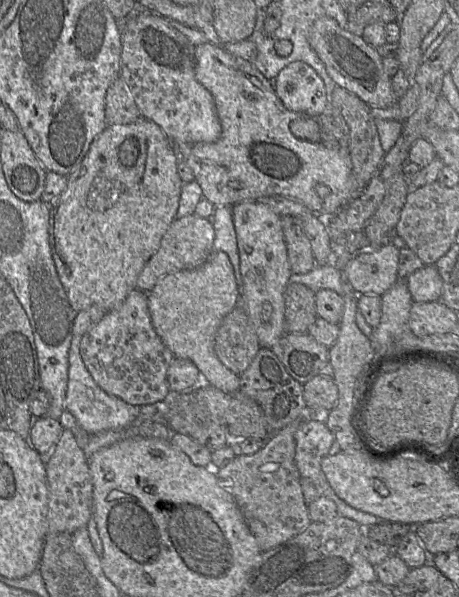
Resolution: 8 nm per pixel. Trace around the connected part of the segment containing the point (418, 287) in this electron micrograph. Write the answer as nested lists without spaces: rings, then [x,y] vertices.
[[[435,264],[424,265],[406,279],[400,280],[406,281],[413,302],[434,302],[441,299],[443,293],[443,280]]]

